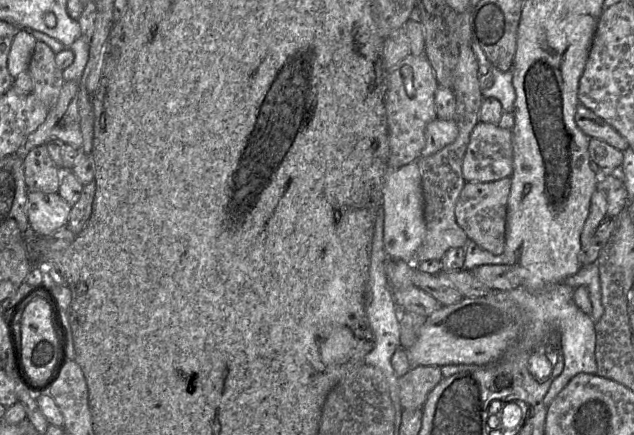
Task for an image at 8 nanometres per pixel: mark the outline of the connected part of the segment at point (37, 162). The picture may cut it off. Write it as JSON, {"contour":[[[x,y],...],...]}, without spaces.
{"contour":[[[45,144],[25,150],[22,158],[28,191],[58,192],[62,171],[53,162]]]}

